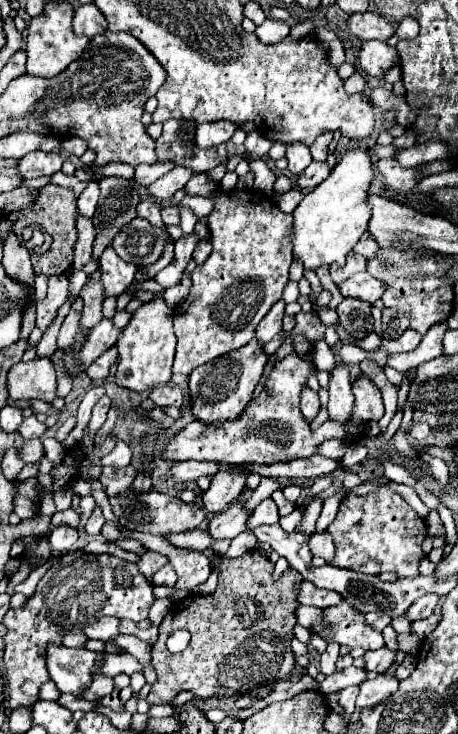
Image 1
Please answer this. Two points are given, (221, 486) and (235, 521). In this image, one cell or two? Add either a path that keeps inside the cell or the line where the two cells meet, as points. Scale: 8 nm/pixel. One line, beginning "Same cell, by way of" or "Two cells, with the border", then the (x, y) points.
Two cells, with the border (211, 516), (214, 514), (221, 514), (223, 511), (226, 511), (226, 508), (232, 506), (233, 503), (238, 502)

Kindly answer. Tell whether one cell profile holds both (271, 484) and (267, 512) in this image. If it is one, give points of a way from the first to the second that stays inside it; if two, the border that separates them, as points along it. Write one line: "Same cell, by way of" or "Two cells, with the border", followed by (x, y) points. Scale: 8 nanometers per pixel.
Two cells, with the border (250, 513), (252, 513), (255, 510), (255, 507), (258, 507), (263, 501), (265, 501), (265, 499), (269, 499), (269, 497), (271, 497)

